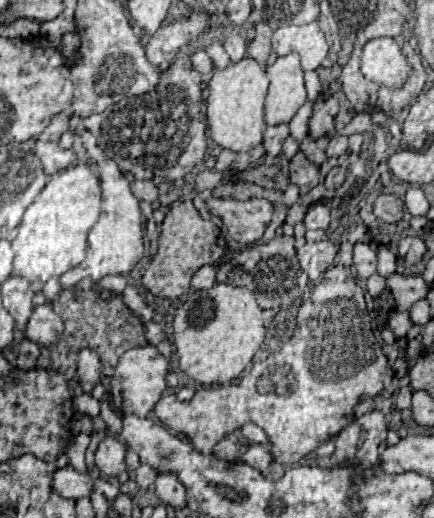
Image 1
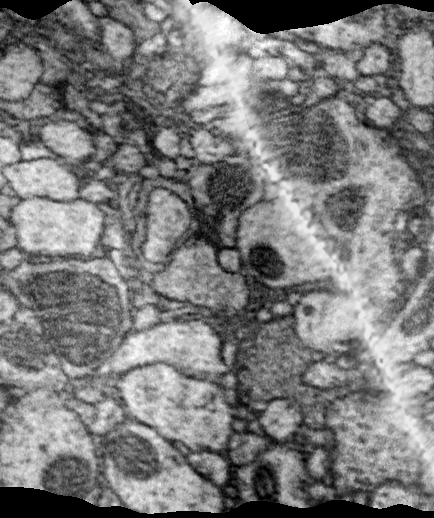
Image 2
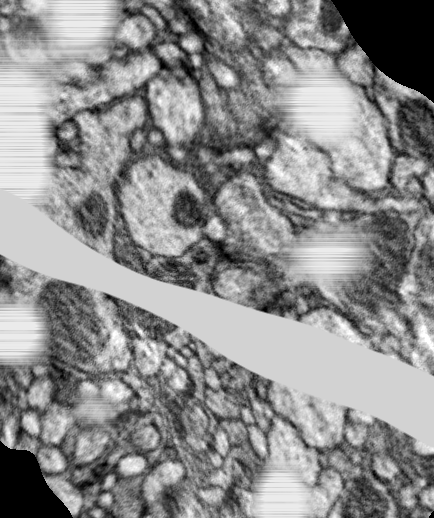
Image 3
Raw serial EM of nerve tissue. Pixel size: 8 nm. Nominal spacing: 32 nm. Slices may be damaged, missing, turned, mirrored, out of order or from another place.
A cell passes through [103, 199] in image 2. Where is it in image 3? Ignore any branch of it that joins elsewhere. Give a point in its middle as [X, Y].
[262, 411]

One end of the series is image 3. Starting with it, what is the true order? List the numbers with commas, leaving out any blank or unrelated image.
3, 1, 2

